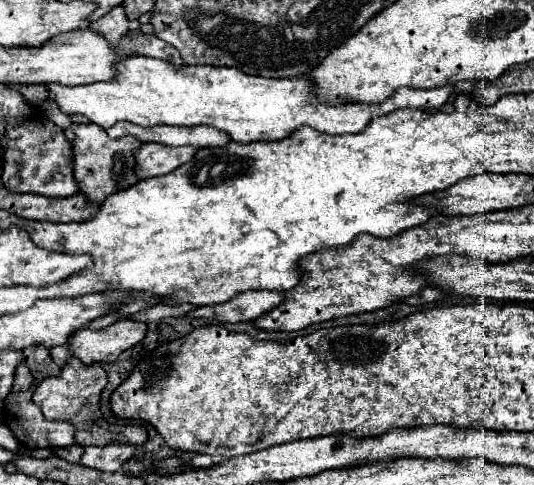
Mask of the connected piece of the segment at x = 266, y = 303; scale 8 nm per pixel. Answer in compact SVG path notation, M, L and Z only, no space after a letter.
M243 291L241 295L235 295L233 299L219 303L219 305L205 305L197 307L189 313L189 317L207 317L217 321L253 321L267 311L279 307L279 303L285 299L283 291Z

